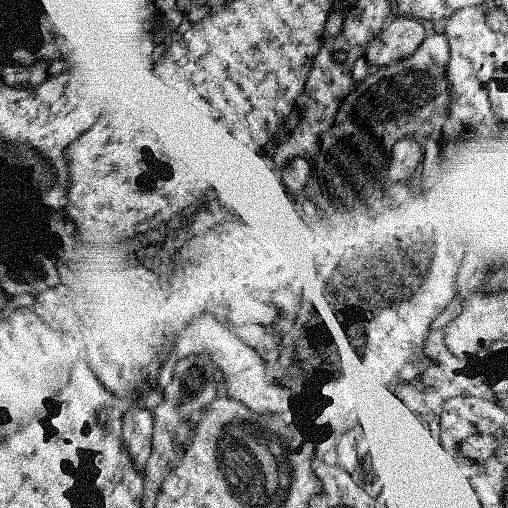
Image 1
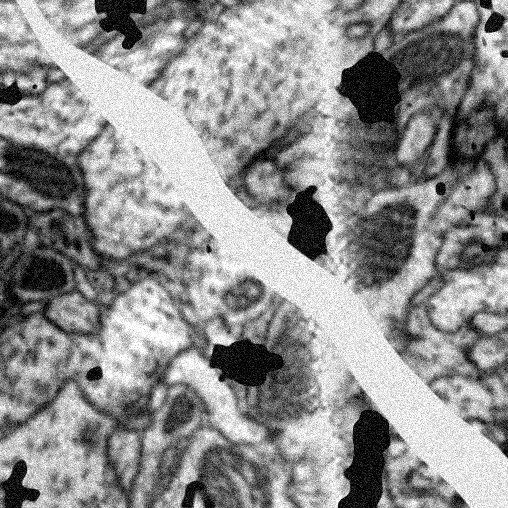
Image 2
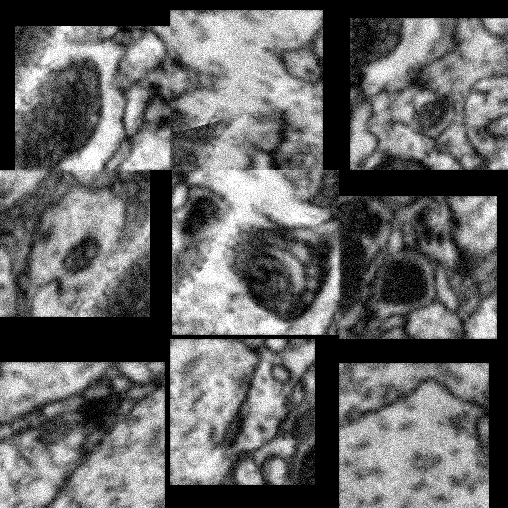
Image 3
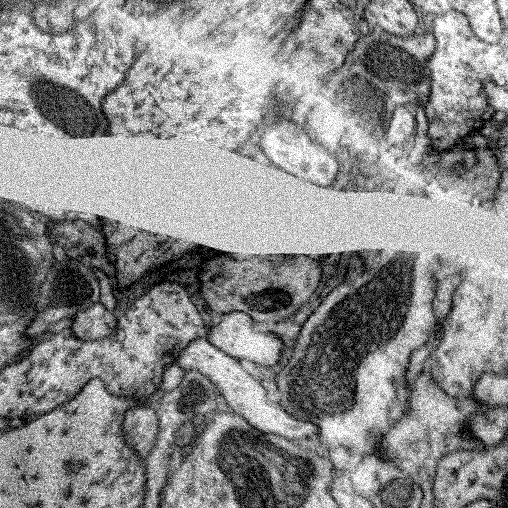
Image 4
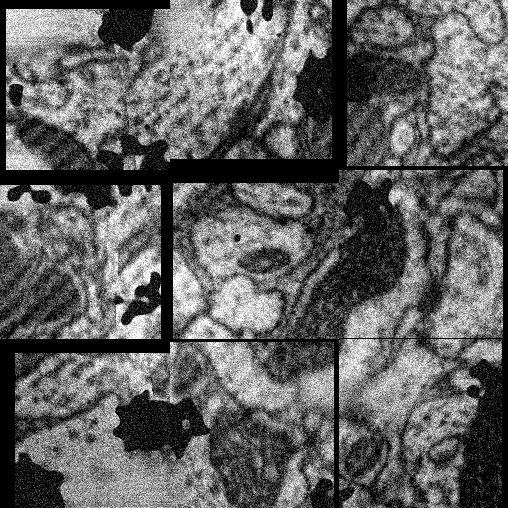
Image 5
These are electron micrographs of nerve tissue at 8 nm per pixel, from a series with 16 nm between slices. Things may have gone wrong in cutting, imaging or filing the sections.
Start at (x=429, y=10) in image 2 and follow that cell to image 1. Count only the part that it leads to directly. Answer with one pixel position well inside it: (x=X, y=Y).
(x=401, y=38)

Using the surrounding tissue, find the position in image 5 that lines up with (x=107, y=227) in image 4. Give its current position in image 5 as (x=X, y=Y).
(x=98, y=218)

